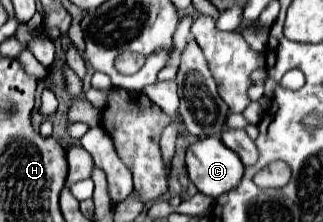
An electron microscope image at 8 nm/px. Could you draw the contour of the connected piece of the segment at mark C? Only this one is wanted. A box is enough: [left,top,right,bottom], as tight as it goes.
[186,136,244,198]

